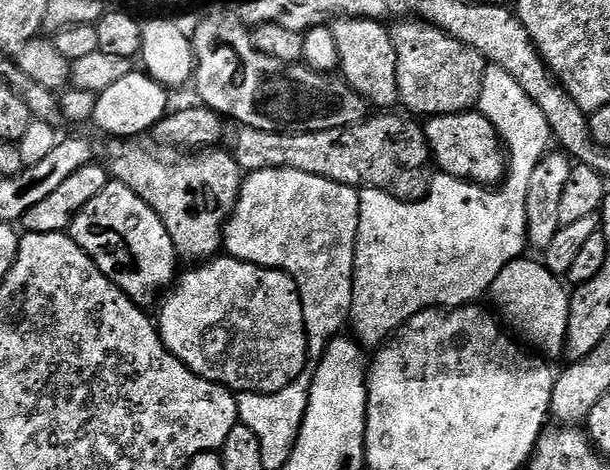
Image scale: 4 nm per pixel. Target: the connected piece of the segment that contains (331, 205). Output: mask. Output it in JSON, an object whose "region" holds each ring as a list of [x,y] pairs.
{"region":[[[279,168],[278,170],[255,170],[242,181],[241,198],[237,202],[237,209],[225,227],[224,249],[228,257],[238,258],[241,262],[250,262],[256,266],[266,266],[269,270],[282,270],[295,280],[299,288],[299,296],[303,304],[303,320],[305,331],[309,337],[312,349],[317,352],[324,351],[326,345],[333,341],[346,329],[351,312],[351,300],[353,299],[353,273],[355,272],[355,252],[357,251],[357,237],[359,236],[359,216],[361,215],[361,196],[352,186],[335,184],[335,180],[327,180],[323,176],[311,176],[311,172],[299,172],[291,168]]]}

